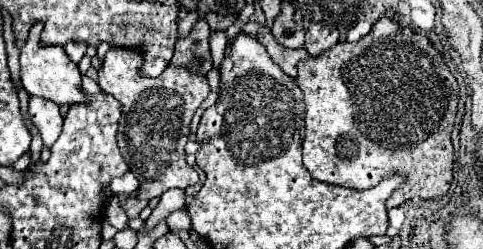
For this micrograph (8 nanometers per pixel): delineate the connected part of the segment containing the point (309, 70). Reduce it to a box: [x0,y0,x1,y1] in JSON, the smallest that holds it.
[295,17,459,209]

